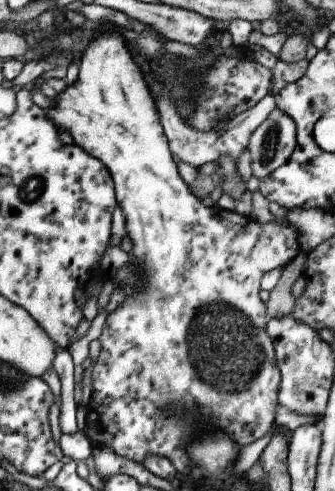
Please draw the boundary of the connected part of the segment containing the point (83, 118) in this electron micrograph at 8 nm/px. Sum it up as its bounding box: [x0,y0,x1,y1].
[45,21,301,474]

